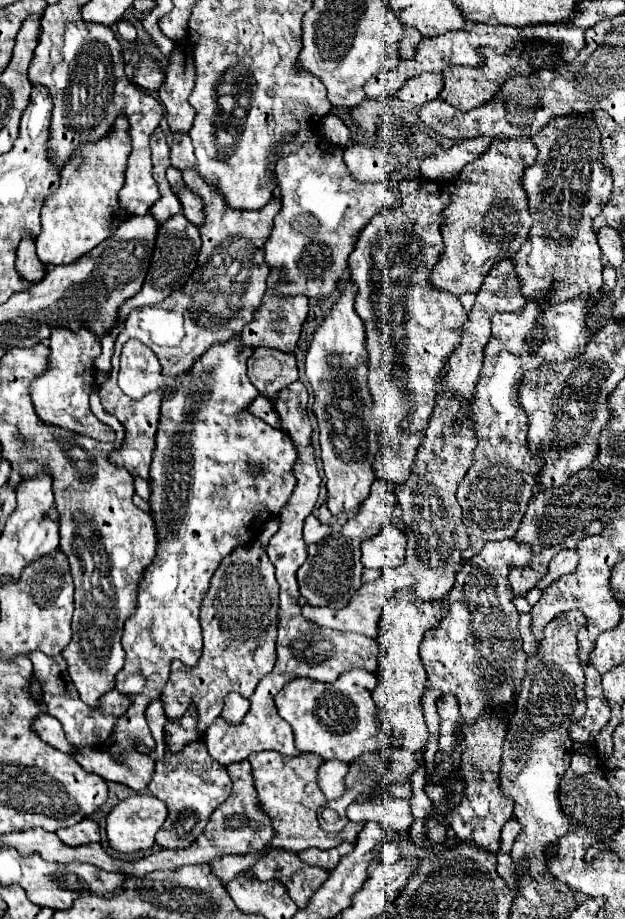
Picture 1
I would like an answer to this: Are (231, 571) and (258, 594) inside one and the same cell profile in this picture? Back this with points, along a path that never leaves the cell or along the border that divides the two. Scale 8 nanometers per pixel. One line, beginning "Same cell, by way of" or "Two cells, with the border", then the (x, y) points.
Same cell, by way of (245, 579)

